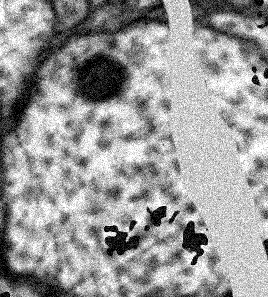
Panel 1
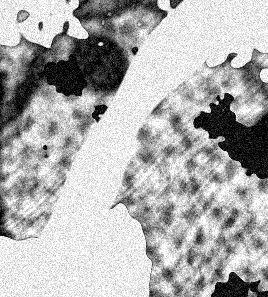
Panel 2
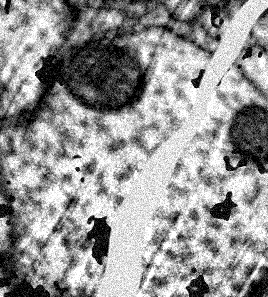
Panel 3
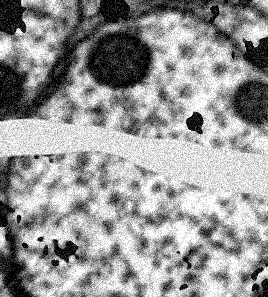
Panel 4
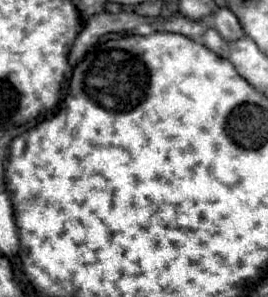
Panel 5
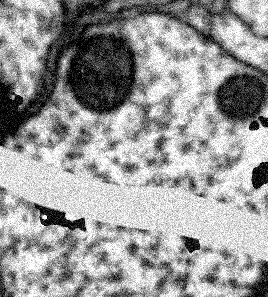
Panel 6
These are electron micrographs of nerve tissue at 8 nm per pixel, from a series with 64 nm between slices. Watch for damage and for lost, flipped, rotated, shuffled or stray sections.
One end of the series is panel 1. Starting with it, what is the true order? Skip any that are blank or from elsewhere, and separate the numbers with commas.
1, 2, 4, 6, 5, 3

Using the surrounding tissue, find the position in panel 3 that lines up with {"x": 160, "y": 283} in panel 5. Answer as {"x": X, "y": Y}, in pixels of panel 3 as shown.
{"x": 178, "y": 291}

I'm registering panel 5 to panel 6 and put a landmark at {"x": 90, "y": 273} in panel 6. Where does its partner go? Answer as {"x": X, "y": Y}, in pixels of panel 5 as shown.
{"x": 103, "y": 244}

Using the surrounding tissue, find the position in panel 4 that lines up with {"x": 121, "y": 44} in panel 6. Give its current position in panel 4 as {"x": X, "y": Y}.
{"x": 138, "y": 40}

